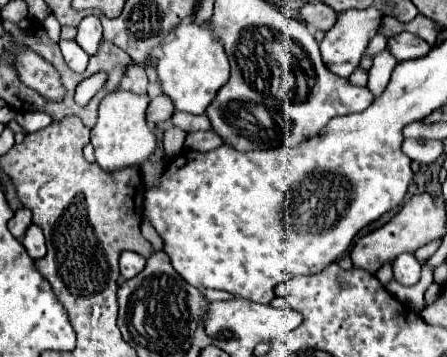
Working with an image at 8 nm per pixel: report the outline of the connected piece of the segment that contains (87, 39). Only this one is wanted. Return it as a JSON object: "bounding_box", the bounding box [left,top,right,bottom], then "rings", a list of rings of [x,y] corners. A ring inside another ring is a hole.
{"bounding_box":[75,16,103,56],"rings":[[[85,16],[77,28],[77,36],[75,36],[77,44],[91,56],[97,52],[99,42],[103,40],[103,30],[101,30],[101,22],[97,16]]]}

